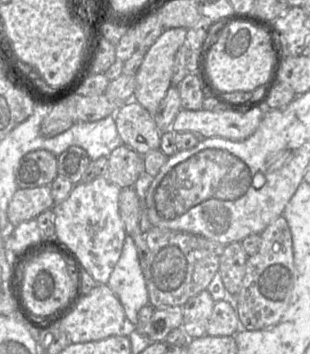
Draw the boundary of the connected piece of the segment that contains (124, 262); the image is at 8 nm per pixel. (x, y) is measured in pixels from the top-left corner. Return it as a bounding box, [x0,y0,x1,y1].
[107,234,149,324]

